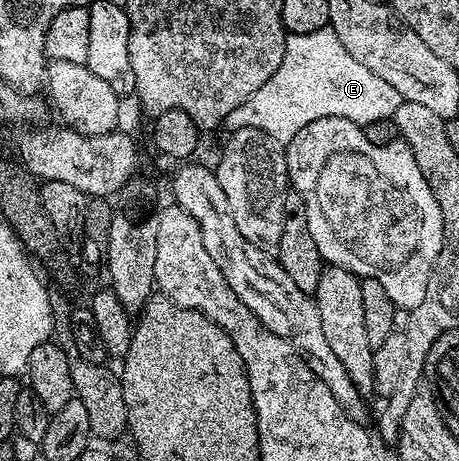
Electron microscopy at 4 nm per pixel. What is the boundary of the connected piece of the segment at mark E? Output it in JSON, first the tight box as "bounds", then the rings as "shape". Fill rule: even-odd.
{"bounds":[222,28,402,144],"shape":[[[328,28],[318,33],[287,35],[282,63],[279,64],[278,71],[274,72],[257,92],[254,92],[254,96],[230,112],[222,124],[224,128],[227,127],[226,130],[229,133],[237,131],[238,128],[258,128],[259,131],[266,132],[275,142],[286,144],[314,120],[342,118],[365,126],[380,119],[395,117],[402,102],[401,94],[387,84],[386,80],[375,76],[366,65],[355,60],[354,56],[351,56],[350,52],[343,47],[342,40],[338,40],[333,31]]]}

